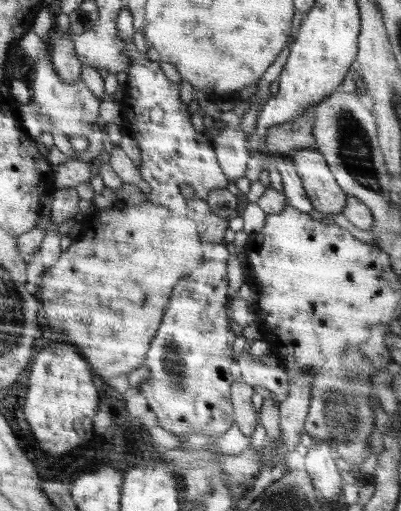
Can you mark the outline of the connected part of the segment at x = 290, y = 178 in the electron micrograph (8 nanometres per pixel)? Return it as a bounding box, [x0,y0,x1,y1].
[274,155,315,214]

